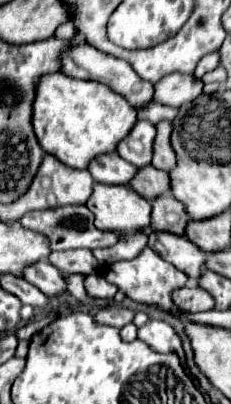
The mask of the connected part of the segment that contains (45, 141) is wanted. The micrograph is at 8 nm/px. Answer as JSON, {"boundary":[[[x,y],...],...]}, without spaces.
{"boundary":[[[53,73],[53,75],[43,75],[37,81],[37,97],[33,99],[33,133],[37,135],[37,141],[41,149],[61,163],[73,167],[73,169],[87,169],[89,161],[101,153],[111,153],[115,151],[117,143],[129,133],[129,129],[135,125],[137,113],[135,107],[131,107],[121,95],[105,87],[103,83],[97,81],[83,81],[83,79],[73,79],[63,73]]]}

